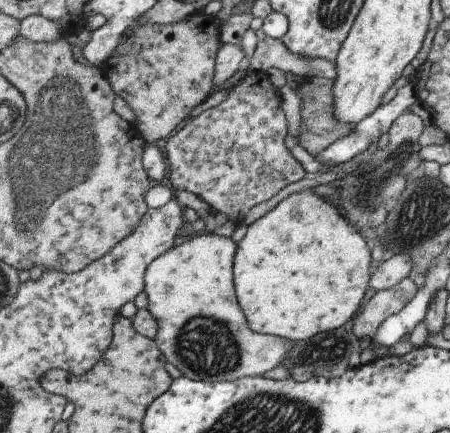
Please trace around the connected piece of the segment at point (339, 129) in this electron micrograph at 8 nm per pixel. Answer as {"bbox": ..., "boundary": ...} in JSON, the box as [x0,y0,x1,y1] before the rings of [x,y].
{"bbox":[299,76,355,157],"boundary":[[[315,76],[313,78],[305,79],[307,85],[303,87],[303,95],[305,95],[305,103],[303,103],[303,128],[299,129],[299,143],[300,145],[312,156],[316,157],[322,154],[331,144],[346,138],[351,133],[355,133],[355,125],[345,125],[341,121],[337,121],[335,117],[335,97],[333,97],[333,85],[335,85],[334,79],[322,78]]]}

